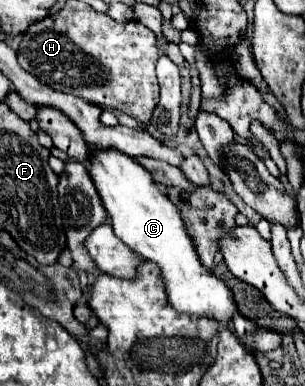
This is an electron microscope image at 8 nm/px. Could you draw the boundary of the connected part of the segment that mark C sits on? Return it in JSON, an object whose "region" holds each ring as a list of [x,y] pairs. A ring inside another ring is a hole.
{"region":[[[92,149],[94,153],[94,161],[90,161],[90,167],[88,167],[88,173],[100,193],[100,199],[102,199],[102,205],[106,209],[106,213],[110,215],[112,219],[112,227],[114,227],[114,233],[134,251],[138,253],[140,257],[148,259],[148,261],[154,261],[160,271],[162,271],[162,277],[164,277],[164,283],[166,283],[166,291],[168,291],[168,299],[170,299],[170,305],[180,311],[180,313],[190,313],[190,315],[208,315],[212,319],[216,319],[218,323],[230,323],[232,321],[232,315],[236,313],[236,305],[234,305],[234,297],[232,297],[232,291],[208,269],[204,269],[204,265],[200,263],[198,255],[196,255],[196,249],[194,249],[194,243],[192,239],[186,235],[186,229],[182,225],[182,217],[178,213],[178,209],[172,205],[172,201],[160,193],[160,189],[156,187],[154,179],[152,179],[152,173],[146,171],[146,167],[142,167],[138,161],[134,161],[132,157],[128,157],[126,153],[122,155],[122,151],[116,151],[116,149]]]}

